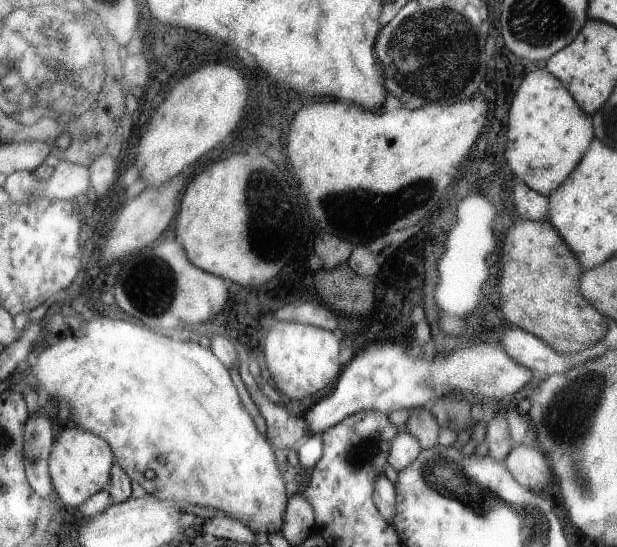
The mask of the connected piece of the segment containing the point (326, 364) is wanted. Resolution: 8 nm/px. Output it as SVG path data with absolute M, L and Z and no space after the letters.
M282 321L272 327L264 343L270 385L292 401L322 391L340 374L338 339L329 330L297 322Z

